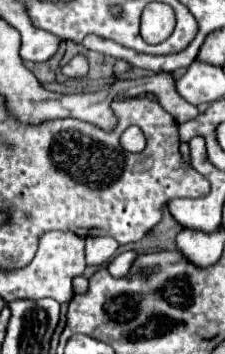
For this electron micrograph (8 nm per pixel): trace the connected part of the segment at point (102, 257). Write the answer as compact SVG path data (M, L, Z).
M87 238L87 264L89 266L107 266L117 254L119 244L113 238Z

